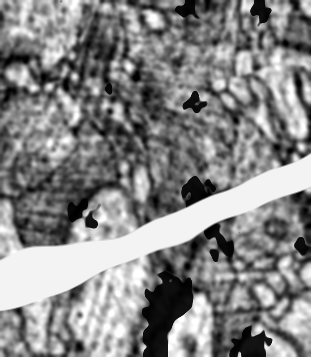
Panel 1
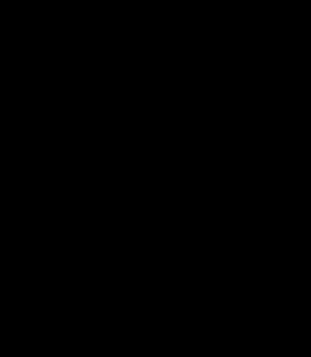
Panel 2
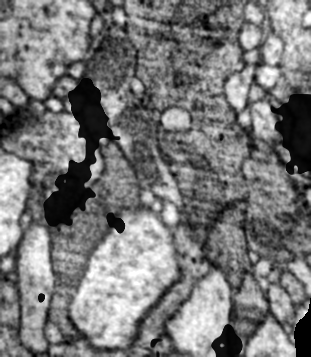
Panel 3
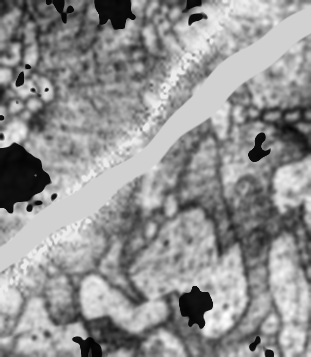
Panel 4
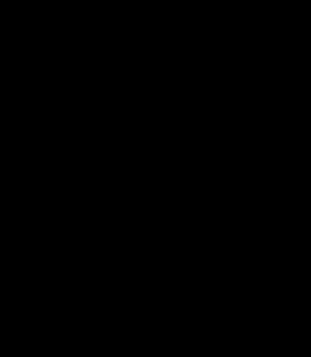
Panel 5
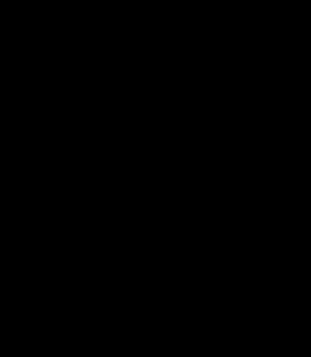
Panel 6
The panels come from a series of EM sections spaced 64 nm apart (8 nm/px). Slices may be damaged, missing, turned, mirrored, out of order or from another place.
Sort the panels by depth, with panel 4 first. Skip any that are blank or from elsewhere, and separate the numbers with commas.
4, 3, 1

